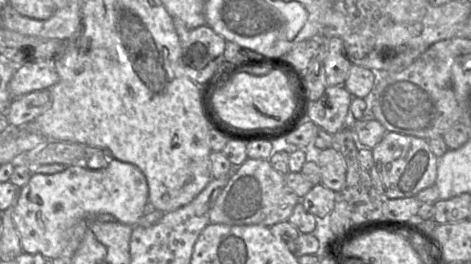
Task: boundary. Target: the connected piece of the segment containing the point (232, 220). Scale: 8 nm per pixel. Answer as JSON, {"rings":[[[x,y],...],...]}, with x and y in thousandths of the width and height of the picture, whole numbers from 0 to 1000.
{"rings":[[[527,598],[488,655],[488,682],[446,807],[446,848],[556,852],[575,860],[611,837],[639,754],[605,689],[605,663],[586,648],[565,602]]]}

